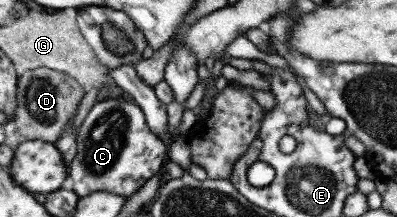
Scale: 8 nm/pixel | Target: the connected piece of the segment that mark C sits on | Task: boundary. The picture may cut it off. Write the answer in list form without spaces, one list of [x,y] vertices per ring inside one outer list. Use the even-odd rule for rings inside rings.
[[[123,98],[95,102],[82,126],[77,129],[77,154],[69,167],[69,176],[74,181],[73,193],[80,199],[95,192],[109,192],[126,199],[136,194],[147,181],[163,171],[168,157],[168,147],[146,124],[144,113],[138,104]]]

